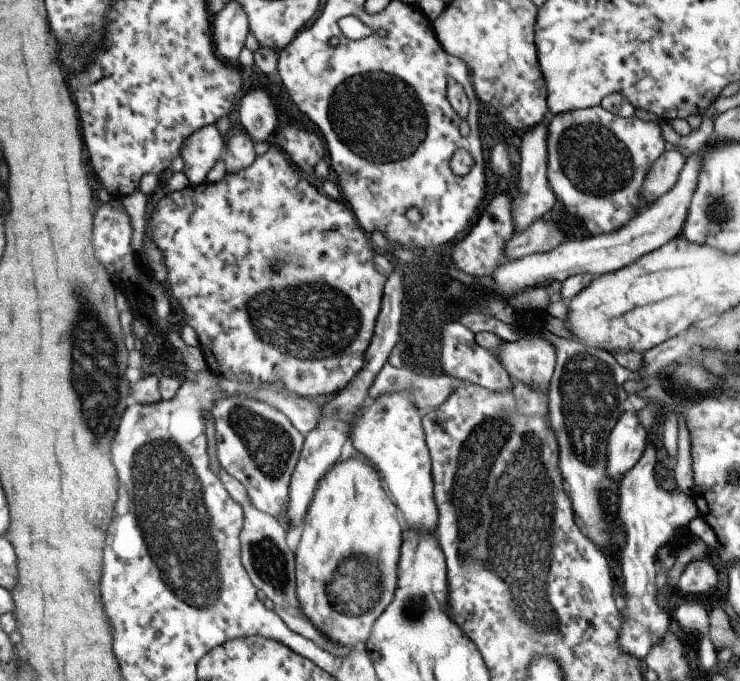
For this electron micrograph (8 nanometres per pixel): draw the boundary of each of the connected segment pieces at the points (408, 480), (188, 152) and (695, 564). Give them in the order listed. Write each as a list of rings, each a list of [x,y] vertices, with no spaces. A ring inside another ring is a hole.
[[[405,392],[389,394],[391,396],[383,394],[379,402],[373,400],[371,406],[359,412],[351,438],[355,448],[383,470],[383,478],[387,478],[386,489],[398,506],[405,529],[419,534],[437,534],[439,510],[434,494],[434,472],[421,414]]]
[[[209,126],[195,133],[183,146],[181,157],[184,161],[182,173],[189,176],[193,186],[207,185],[207,176],[217,160],[224,160],[227,144],[223,134],[215,126]]]
[[[706,558],[689,562],[681,572],[674,589],[678,595],[697,594],[703,596],[717,584],[717,572]]]

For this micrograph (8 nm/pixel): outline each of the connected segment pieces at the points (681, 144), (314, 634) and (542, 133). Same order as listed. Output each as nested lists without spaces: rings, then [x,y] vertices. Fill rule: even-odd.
[[[703,114],[699,126],[687,136],[681,137],[675,133],[671,125],[665,121],[658,122],[658,126],[664,141],[669,142],[675,149],[680,149],[686,154],[697,151],[711,137],[711,132],[713,132],[713,121]]]
[[[221,467],[219,470],[219,479],[225,484],[231,497],[243,506],[245,522],[242,531],[242,562],[246,570],[250,572],[251,581],[258,590],[265,593],[274,604],[274,611],[279,614],[283,621],[291,628],[291,631],[302,635],[308,640],[313,640],[318,646],[321,646],[327,652],[345,658],[353,652],[353,648],[343,648],[335,644],[331,638],[327,638],[317,626],[309,619],[309,616],[303,612],[301,602],[299,602],[298,585],[296,582],[296,552],[293,552],[287,544],[287,532],[281,528],[277,518],[261,512],[249,498],[247,488],[243,486],[237,478],[233,477],[227,470]]]
[[[543,121],[537,126],[527,130],[525,136],[519,141],[519,150],[521,150],[521,169],[519,173],[518,183],[521,194],[514,199],[514,222],[517,232],[525,232],[535,220],[547,216],[547,213],[557,202],[556,195],[551,188],[548,176],[548,142],[549,138],[549,121]]]

